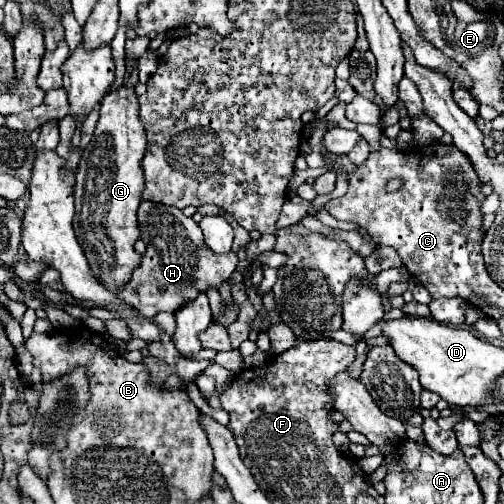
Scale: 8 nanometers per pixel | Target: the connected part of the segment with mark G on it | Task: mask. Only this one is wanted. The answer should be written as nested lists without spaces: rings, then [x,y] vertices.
[[[131,72],[131,86],[121,86],[119,90],[107,94],[101,102],[101,116],[93,134],[93,140],[85,146],[81,166],[77,170],[75,182],[75,218],[73,230],[89,266],[97,278],[103,282],[117,282],[125,286],[131,272],[141,262],[141,256],[133,250],[139,238],[137,228],[137,208],[141,204],[143,190],[143,170],[141,158],[145,154],[145,134],[139,120],[139,104],[133,94],[133,86],[139,82],[138,72]]]

